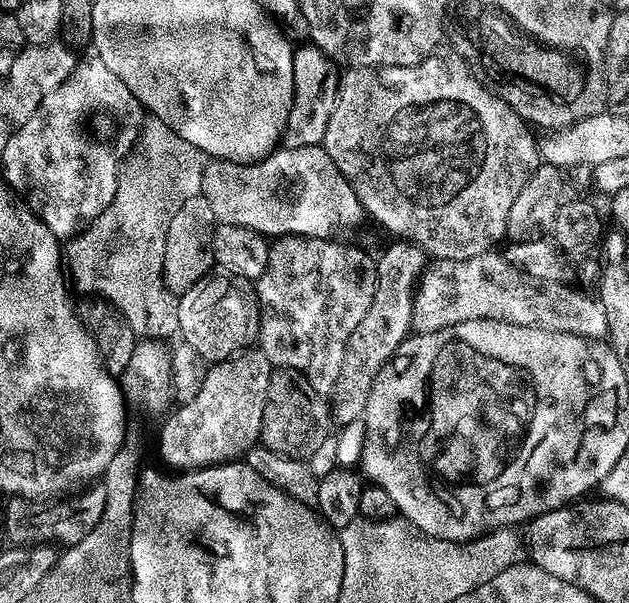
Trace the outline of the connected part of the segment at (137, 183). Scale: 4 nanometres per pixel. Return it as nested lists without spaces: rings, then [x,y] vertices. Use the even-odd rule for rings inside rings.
[[[147,116],[141,123],[138,137],[122,168],[118,170],[116,195],[112,195],[112,203],[108,203],[106,210],[65,246],[64,265],[72,281],[74,276],[83,294],[107,299],[139,338],[169,339],[178,333],[178,303],[175,294],[167,292],[161,279],[164,235],[168,235],[168,223],[172,223],[172,215],[180,211],[188,199],[199,196],[203,164],[204,154],[192,147],[188,139],[180,139],[172,127],[160,119]]]

